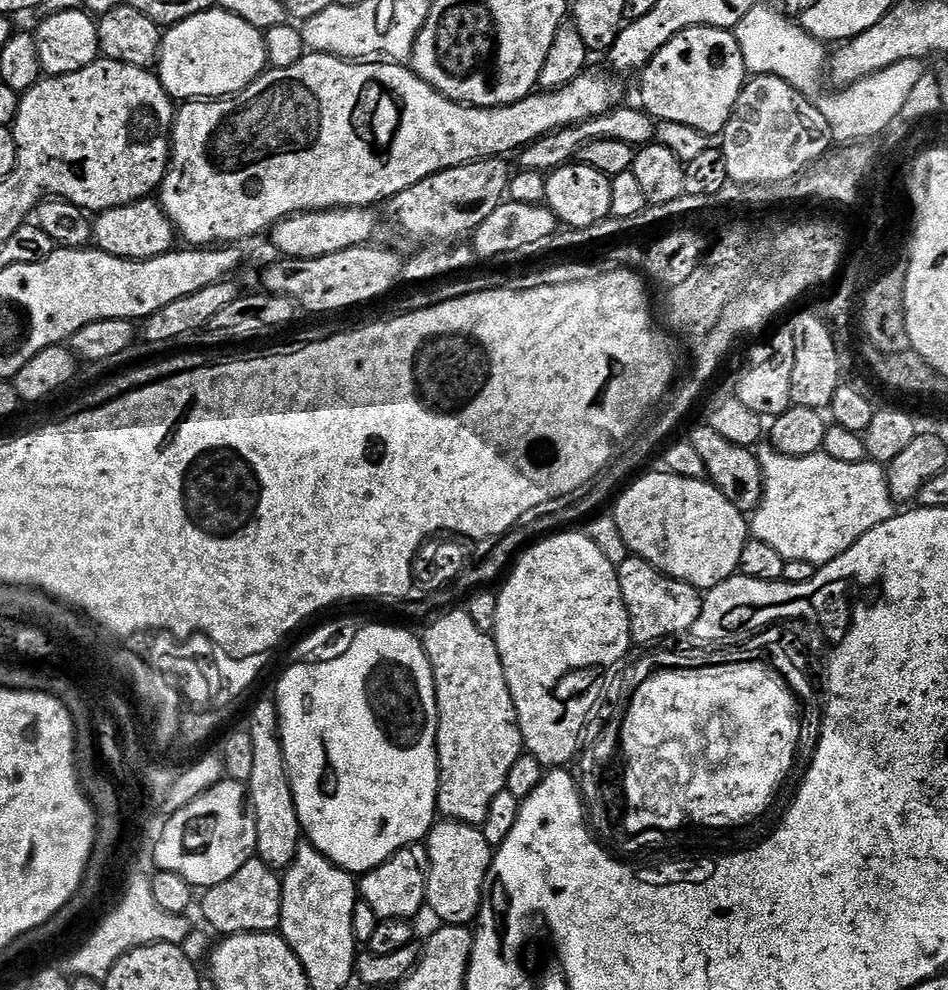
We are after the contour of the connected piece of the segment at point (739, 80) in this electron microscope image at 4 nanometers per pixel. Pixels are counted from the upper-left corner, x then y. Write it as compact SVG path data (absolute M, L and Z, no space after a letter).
M687 28L685 32L678 33L670 43L662 46L662 50L656 52L656 57L643 68L640 78L641 101L639 100L639 103L649 116L655 118L657 121L682 122L682 126L694 126L694 130L705 132L709 138L719 137L723 133L726 122L738 102L738 94L744 89L746 83L746 73L744 71L744 63L742 62L742 50L738 50L738 42L736 41L735 35L731 31L722 28Z

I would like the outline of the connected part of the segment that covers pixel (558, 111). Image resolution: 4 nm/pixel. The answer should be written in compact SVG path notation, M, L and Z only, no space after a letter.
M312 52L311 55L304 55L298 62L294 62L294 66L286 66L285 68L273 68L269 67L265 72L259 76L257 80L250 86L246 86L241 92L235 92L233 96L226 96L223 98L201 98L199 100L190 100L181 103L179 107L175 109L174 119L172 121L172 151L168 158L168 169L164 175L164 181L160 183L158 189L158 199L161 207L164 208L164 213L168 215L168 220L172 224L172 227L176 229L179 239L188 246L232 246L237 242L236 240L248 240L251 236L256 236L259 232L267 233L271 229L273 224L278 223L280 220L285 220L288 216L293 216L299 212L325 212L328 208L367 208L371 209L372 204L383 205L385 202L392 199L393 196L402 194L402 190L406 190L410 186L414 186L418 182L422 182L422 178L426 178L430 174L438 174L442 170L447 168L453 168L454 166L462 166L463 164L469 164L475 160L489 160L491 156L499 156L501 158L507 157L507 152L515 153L517 150L523 150L532 144L536 140L541 140L543 136L547 136L549 132L558 132L561 128L571 128L578 124L584 124L587 120L593 120L596 116L605 116L607 112L612 111L614 108L621 107L622 101L620 100L624 96L624 88L620 85L621 77L613 74L611 71L605 70L605 72L592 72L593 70L585 70L578 78L574 78L574 82L570 82L566 86L561 88L553 88L551 90L537 90L532 95L522 98L522 102L514 102L510 106L502 106L501 108L472 108L469 104L456 104L450 98L446 98L438 90L434 90L430 85L425 82L422 77L416 75L412 71L411 67L405 66L400 62L353 62L351 60L341 60L339 56L328 56L324 52Z

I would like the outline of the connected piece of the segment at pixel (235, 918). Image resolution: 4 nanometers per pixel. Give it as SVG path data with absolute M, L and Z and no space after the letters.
M253 858L246 862L246 866L242 866L242 870L237 870L235 874L233 874L230 878L226 878L226 882L218 882L218 886L210 886L209 888L203 889L201 898L198 900L198 908L200 904L200 912L204 915L204 920L209 924L207 927L211 929L213 933L220 932L219 935L221 937L225 936L240 936L244 932L276 932L280 927L280 915L282 914L282 876L277 869L271 868L270 866L266 866L266 862L262 862L258 858Z

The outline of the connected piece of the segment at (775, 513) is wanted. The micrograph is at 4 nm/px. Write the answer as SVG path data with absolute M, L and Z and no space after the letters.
M771 446L764 447L758 452L760 465L764 467L764 493L762 502L751 513L750 532L755 539L778 550L785 562L810 562L817 566L829 564L834 558L846 554L846 550L874 530L874 526L893 516L894 501L885 465L874 464L867 458L861 464L838 462L823 450L813 456L787 456Z

